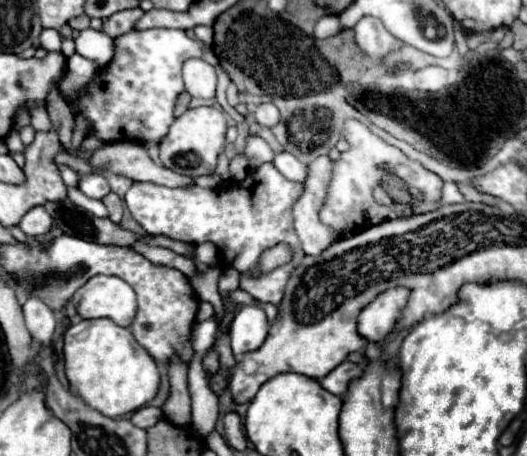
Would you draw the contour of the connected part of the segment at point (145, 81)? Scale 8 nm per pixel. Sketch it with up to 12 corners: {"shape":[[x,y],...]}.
{"shape":[[185,30],[117,36],[75,92],[101,142],[159,144],[201,58]]}

